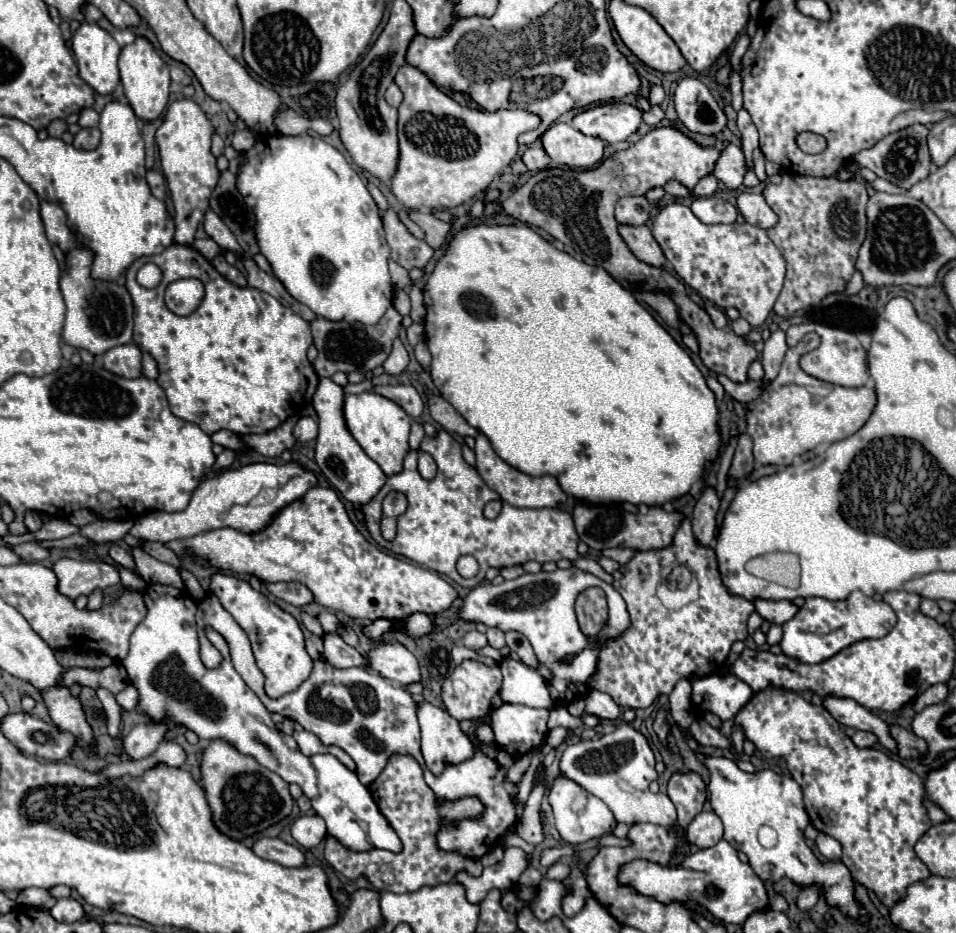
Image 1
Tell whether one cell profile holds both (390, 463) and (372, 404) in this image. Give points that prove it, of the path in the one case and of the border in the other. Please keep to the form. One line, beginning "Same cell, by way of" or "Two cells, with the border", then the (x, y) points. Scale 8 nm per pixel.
Same cell, by way of (380, 432)

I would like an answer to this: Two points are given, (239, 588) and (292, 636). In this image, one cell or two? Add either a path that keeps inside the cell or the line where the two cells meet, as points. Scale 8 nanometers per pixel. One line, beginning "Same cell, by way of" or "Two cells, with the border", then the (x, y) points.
Same cell, by way of (288, 628), (294, 633)

